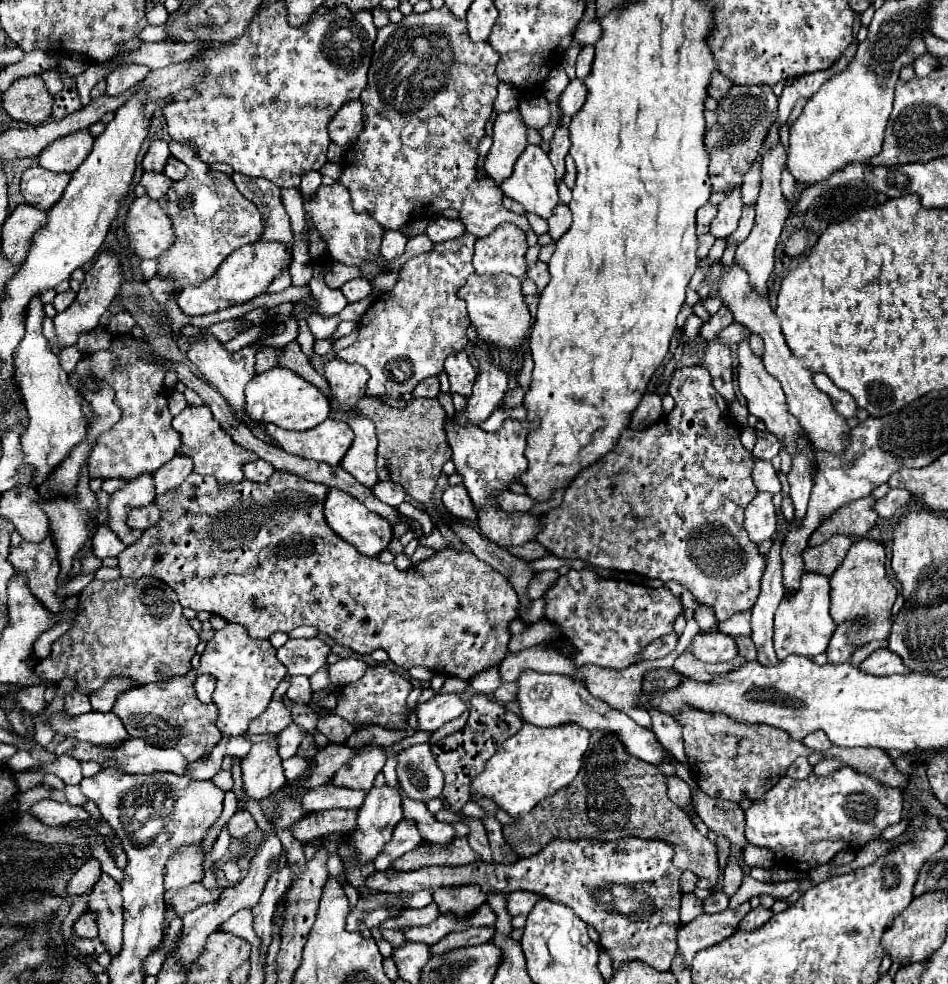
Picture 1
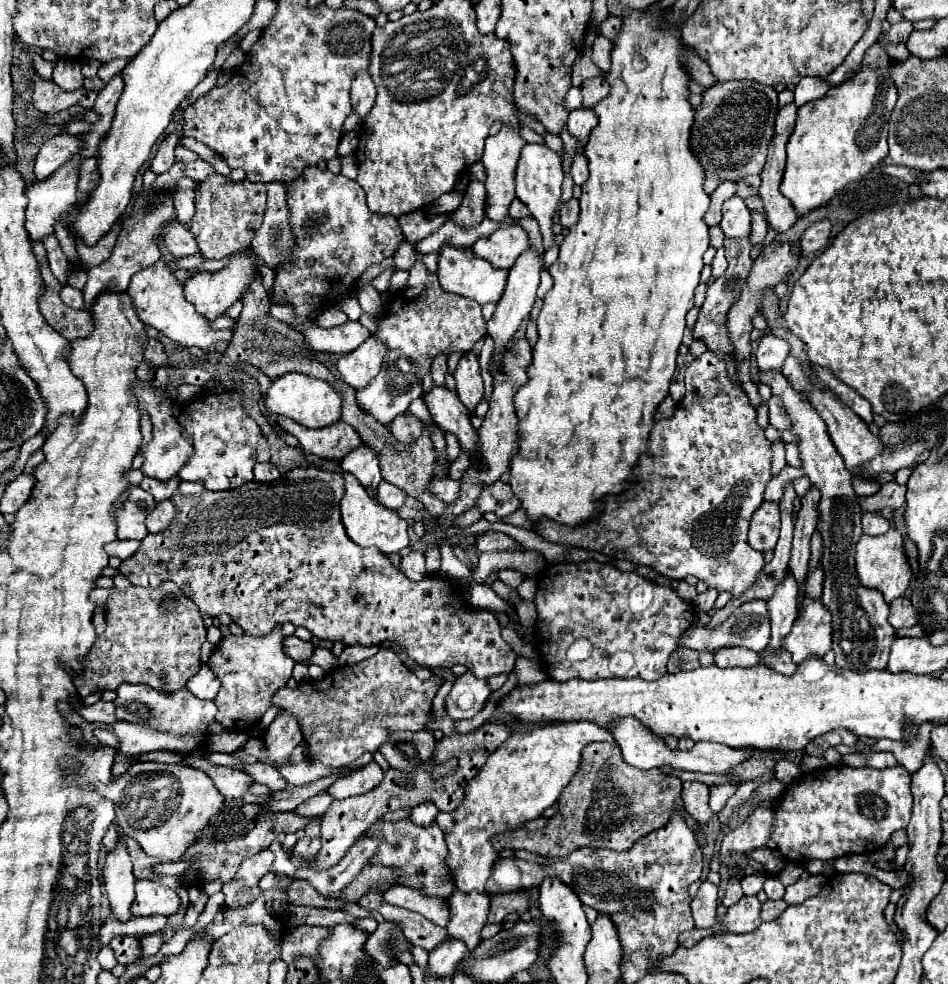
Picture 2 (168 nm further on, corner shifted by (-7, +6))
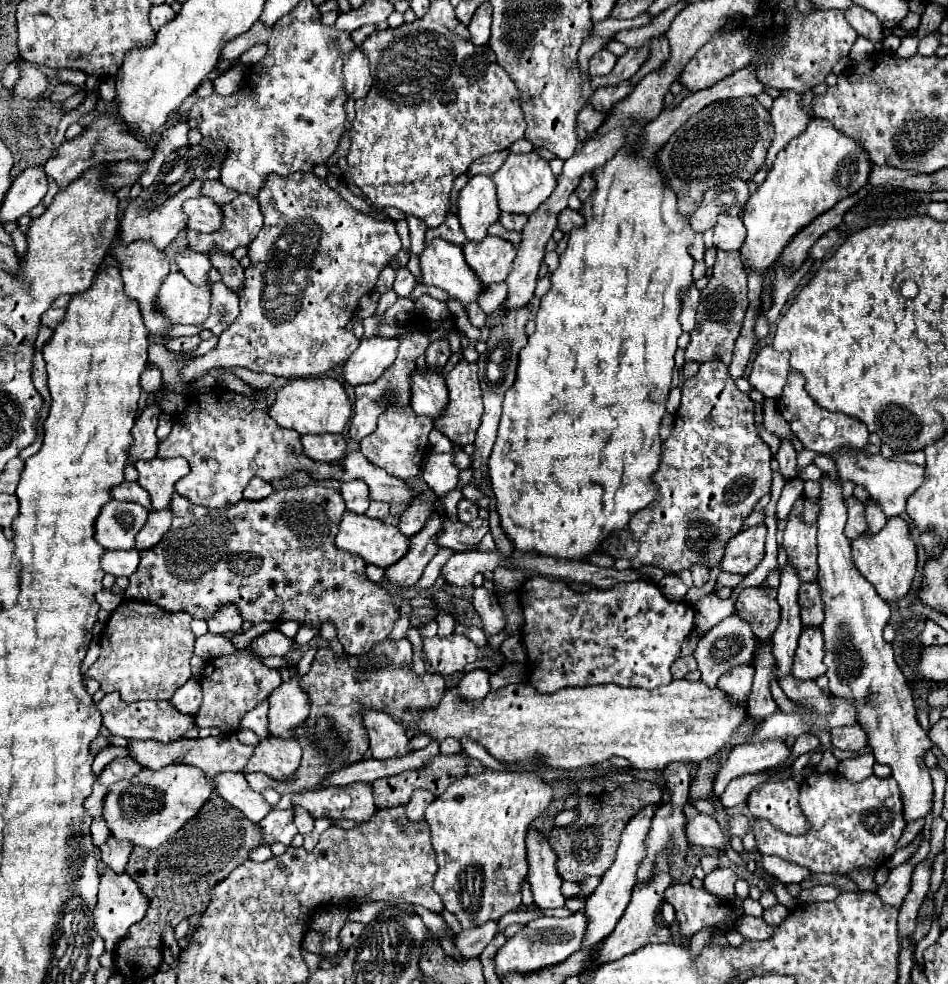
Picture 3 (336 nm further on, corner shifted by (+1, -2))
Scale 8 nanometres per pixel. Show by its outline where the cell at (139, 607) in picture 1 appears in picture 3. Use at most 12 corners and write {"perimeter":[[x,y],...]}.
{"perimeter":[[125,599],[87,677],[123,701],[191,679],[191,615]]}

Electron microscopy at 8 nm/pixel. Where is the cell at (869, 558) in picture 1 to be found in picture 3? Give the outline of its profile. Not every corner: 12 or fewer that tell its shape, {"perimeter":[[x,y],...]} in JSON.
{"perimeter":[[889,517],[851,541],[857,571],[887,603],[909,593],[917,551],[909,525]]}

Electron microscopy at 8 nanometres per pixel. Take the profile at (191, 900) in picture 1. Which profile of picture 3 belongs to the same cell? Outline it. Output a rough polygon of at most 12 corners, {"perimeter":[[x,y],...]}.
{"perimeter":[[101,873],[95,927],[115,953],[149,899],[127,873]]}

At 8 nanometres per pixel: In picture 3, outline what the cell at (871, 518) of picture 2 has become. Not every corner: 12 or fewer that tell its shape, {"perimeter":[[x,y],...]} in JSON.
{"perimeter":[[869,499],[867,533],[877,533],[885,527],[887,517],[881,507]]}

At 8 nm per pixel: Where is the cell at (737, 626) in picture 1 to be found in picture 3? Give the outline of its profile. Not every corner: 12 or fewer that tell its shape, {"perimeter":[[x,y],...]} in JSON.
{"perimeter":[[737,613],[699,639],[693,657],[715,687],[725,669],[751,663],[757,637]]}

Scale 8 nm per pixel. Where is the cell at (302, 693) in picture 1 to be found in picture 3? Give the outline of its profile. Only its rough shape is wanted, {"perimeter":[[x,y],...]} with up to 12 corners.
{"perimeter":[[235,733],[173,743],[129,739],[129,755],[147,769],[185,763],[213,781],[243,771],[255,745]]}

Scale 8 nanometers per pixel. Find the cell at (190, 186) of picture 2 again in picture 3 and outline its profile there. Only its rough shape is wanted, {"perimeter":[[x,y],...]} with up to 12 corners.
{"perimeter":[[209,197],[183,203],[187,229],[211,233],[221,227],[221,209]]}

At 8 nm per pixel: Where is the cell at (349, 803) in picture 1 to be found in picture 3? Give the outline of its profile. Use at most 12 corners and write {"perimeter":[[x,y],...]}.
{"perimeter":[[273,809],[259,825],[267,845],[289,845],[297,833],[293,809]]}

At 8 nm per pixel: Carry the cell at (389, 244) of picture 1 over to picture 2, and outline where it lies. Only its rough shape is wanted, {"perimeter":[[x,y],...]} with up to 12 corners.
{"perimeter":[[401,243],[393,255],[397,269],[413,269],[417,251],[411,243]]}

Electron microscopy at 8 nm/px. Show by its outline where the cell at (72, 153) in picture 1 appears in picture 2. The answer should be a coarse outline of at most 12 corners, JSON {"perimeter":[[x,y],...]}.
{"perimeter":[[67,133],[45,141],[35,159],[35,179],[51,177],[81,141]]}

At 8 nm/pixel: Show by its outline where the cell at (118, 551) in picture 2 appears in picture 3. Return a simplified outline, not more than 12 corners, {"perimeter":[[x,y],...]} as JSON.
{"perimeter":[[105,551],[101,567],[129,577],[139,565],[139,551]]}

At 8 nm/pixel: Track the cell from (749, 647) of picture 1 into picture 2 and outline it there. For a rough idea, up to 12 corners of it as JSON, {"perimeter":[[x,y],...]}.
{"perimeter":[[789,651],[761,653],[761,663],[781,675],[793,675],[797,665]]}

